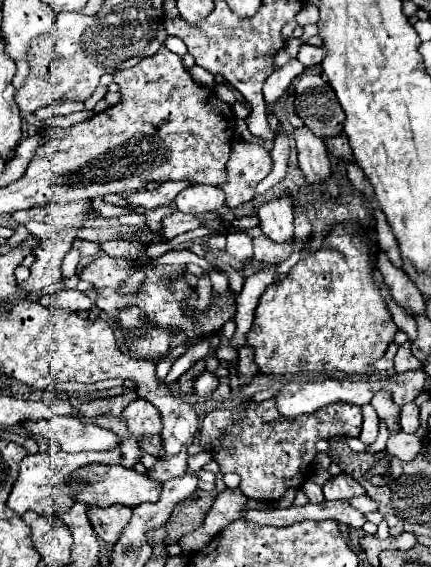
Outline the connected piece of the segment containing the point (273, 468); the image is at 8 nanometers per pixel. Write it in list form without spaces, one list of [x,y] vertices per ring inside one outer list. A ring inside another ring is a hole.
[[[249,401],[247,411],[213,411],[207,413],[201,429],[200,444],[212,454],[222,474],[235,473],[241,477],[239,489],[245,497],[257,501],[277,501],[283,497],[285,487],[299,485],[305,481],[309,467],[313,463],[315,441],[329,439],[333,435],[359,437],[361,431],[361,407],[349,403],[333,403],[321,407],[317,415],[301,417],[295,421],[281,419],[277,415],[275,403]],[[229,431],[227,439],[219,439],[219,433]]]

